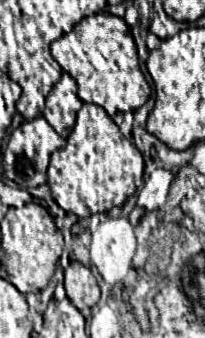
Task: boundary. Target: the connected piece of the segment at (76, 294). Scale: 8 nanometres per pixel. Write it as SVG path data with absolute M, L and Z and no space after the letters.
M71 262L65 268L65 290L69 300L79 308L91 308L93 304L99 302L101 290L99 284L95 280L95 276L91 274L91 270L79 262Z

